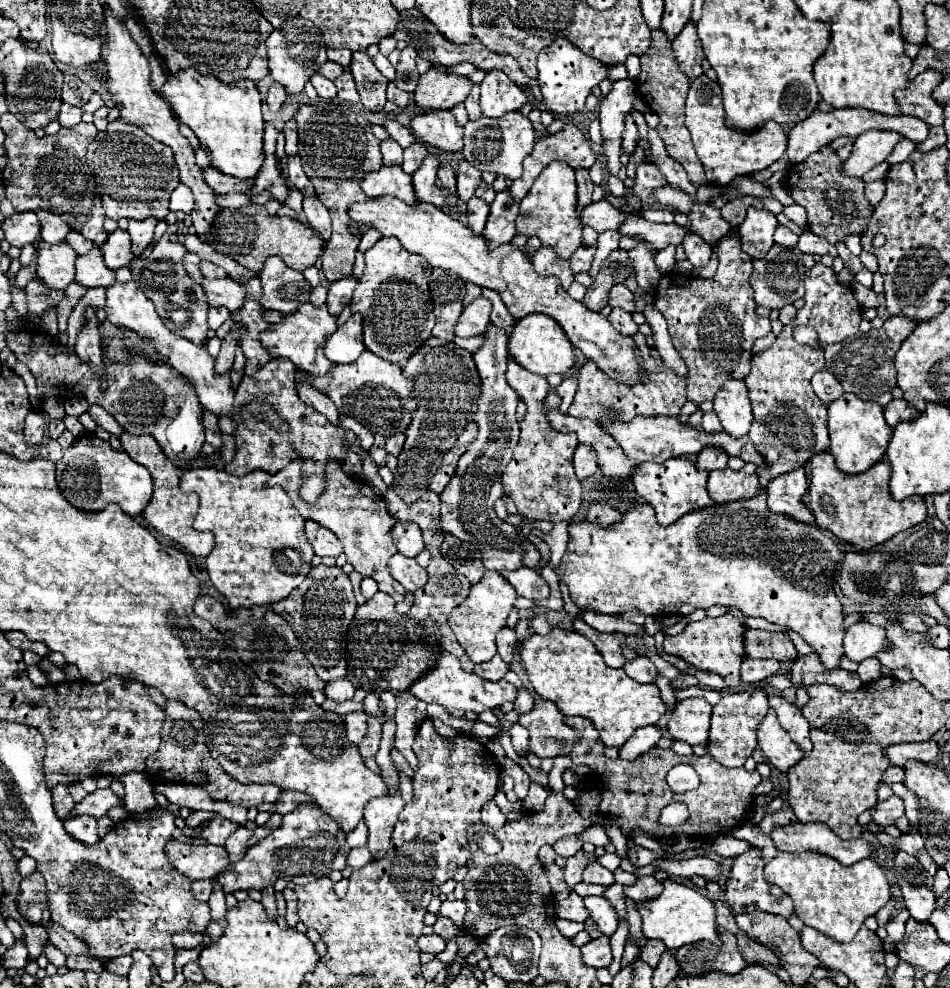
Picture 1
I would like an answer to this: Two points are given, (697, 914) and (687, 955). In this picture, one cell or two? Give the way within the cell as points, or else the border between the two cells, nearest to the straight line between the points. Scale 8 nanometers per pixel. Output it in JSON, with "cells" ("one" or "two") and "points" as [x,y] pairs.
{"cells":"two","points":[[674,952],[678,951],[682,946],[690,945],[694,942],[699,941],[710,941],[712,944],[721,946],[722,940],[720,940],[719,929]]}

